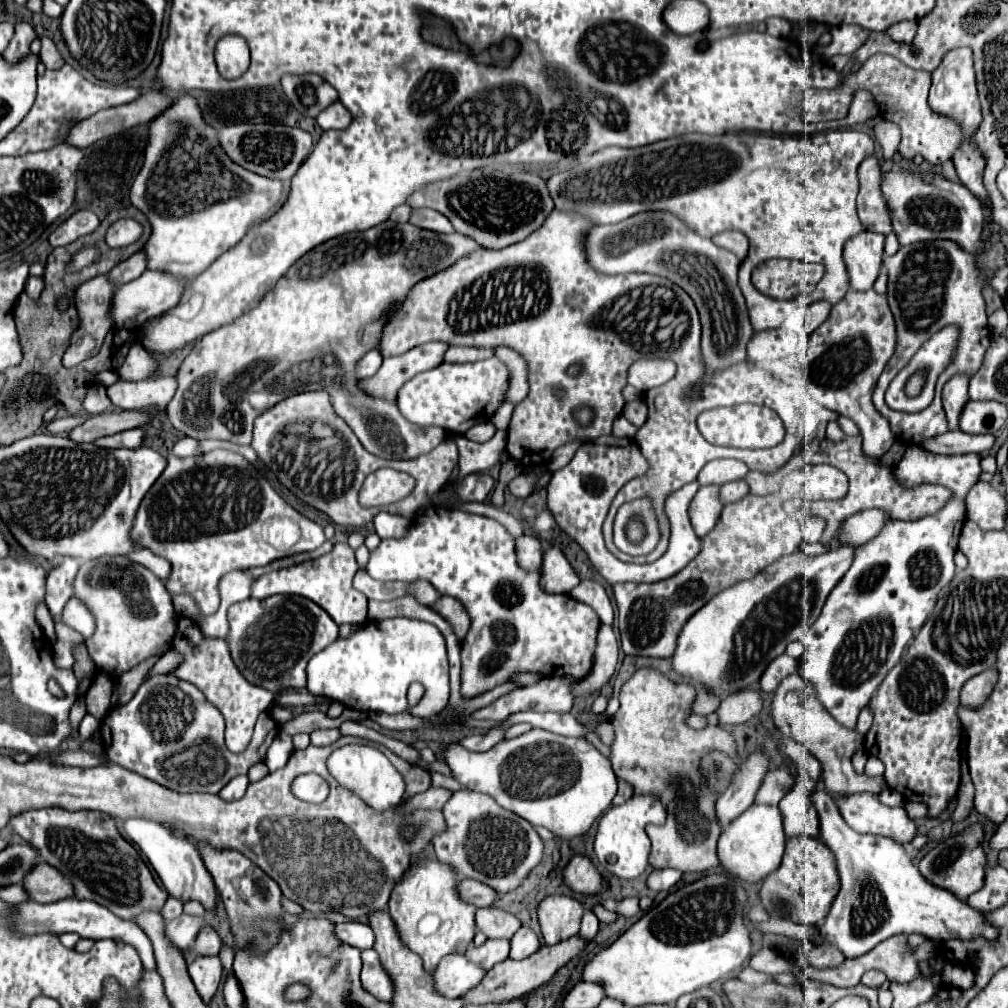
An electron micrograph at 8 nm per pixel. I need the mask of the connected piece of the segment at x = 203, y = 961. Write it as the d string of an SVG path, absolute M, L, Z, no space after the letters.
M199 957L189 965L189 975L193 979L193 985L205 1003L213 999L221 981L221 973L223 967L219 957Z

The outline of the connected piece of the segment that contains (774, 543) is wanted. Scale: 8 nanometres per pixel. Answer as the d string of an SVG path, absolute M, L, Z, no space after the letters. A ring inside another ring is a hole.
M805 465L803 469L787 475L783 479L781 491L771 493L765 497L755 497L755 495L745 495L741 501L731 503L723 509L715 529L703 537L703 551L697 553L697 557L677 575L657 581L657 583L619 583L615 585L615 601L619 609L619 629L621 629L621 645L627 655L645 655L645 657L671 657L675 647L677 647L677 637L681 633L681 627L687 623L687 619L701 609L707 601L715 597L715 593L751 579L759 573L759 569L767 567L781 555L793 553L799 549L801 543L801 529L799 523L808 516L812 516L807 507L811 507L811 502L815 501L839 501L824 499L841 499L847 493L847 477L831 467L831 465ZM786 501L796 501L791 506L785 506Z

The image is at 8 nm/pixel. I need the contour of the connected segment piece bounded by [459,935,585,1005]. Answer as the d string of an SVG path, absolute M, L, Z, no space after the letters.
M575 935L557 945L541 947L537 953L533 953L531 957L527 957L523 961L505 959L503 963L499 963L491 971L487 971L483 981L479 985L475 985L475 989L471 989L471 993L463 993L463 997L459 997L459 999L465 1001L467 1005L485 1005L485 1003L503 1003L503 1001L513 1001L513 999L525 997L531 991L535 991L539 985L547 983L557 973L557 969L563 967L569 959L573 959L583 947L585 947L585 941Z

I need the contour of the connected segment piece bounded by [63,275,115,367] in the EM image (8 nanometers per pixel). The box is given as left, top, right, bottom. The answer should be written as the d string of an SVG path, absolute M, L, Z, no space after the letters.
M97 275L93 279L89 279L87 283L79 285L79 289L75 289L73 301L79 313L79 325L75 329L75 333L71 333L71 341L69 341L69 349L63 355L63 365L65 367L75 367L81 361L95 357L101 349L101 343L105 339L105 335L111 331L113 321L109 319L109 307L111 307L111 297L113 297L113 285L107 281L105 275Z

